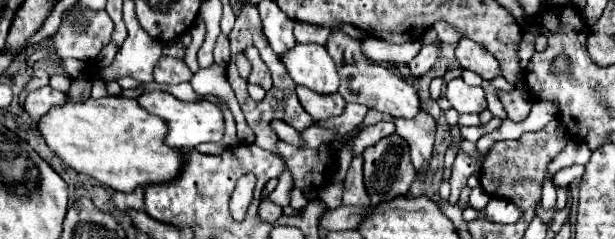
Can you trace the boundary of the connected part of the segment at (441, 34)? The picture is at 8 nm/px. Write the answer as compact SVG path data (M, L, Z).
M438 21L438 23L434 25L434 31L438 33L438 39L440 39L442 43L452 43L452 45L456 45L456 43L462 39L462 35L460 35L454 27L444 25L444 21Z

